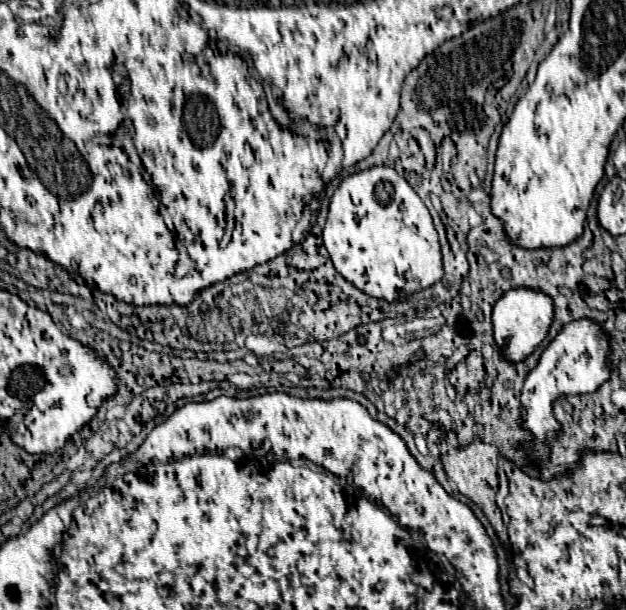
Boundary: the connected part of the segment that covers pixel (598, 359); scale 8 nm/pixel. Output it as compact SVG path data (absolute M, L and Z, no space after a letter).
M578 320L570 322L562 328L562 332L550 342L550 346L542 352L538 366L528 374L524 388L522 388L522 406L526 410L524 414L524 428L532 430L534 434L534 456L538 464L544 464L548 460L548 446L546 438L552 438L558 434L558 422L552 416L552 402L556 400L556 394L560 396L574 396L574 394L588 394L594 392L604 380L608 380L610 370L606 362L606 350L608 348L608 334L600 332L596 322L592 320Z

